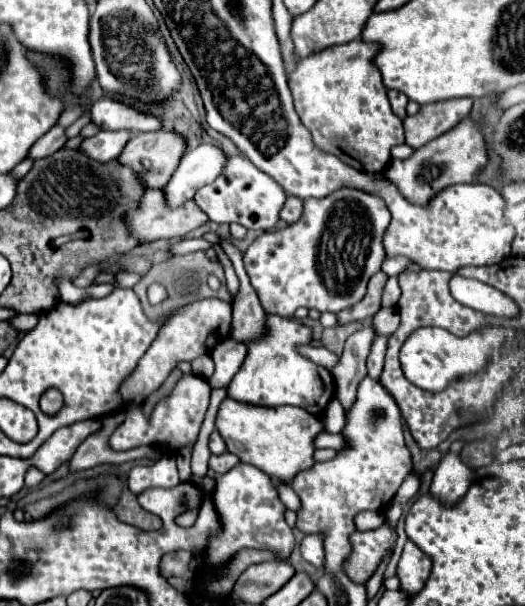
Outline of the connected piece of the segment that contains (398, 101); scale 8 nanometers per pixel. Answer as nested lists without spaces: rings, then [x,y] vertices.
[[[391,91],[391,93],[389,93],[389,101],[391,101],[391,109],[393,109],[393,113],[395,113],[397,117],[405,119],[405,117],[407,117],[405,107],[407,107],[407,101],[409,101],[409,99],[407,99],[403,93]]]

